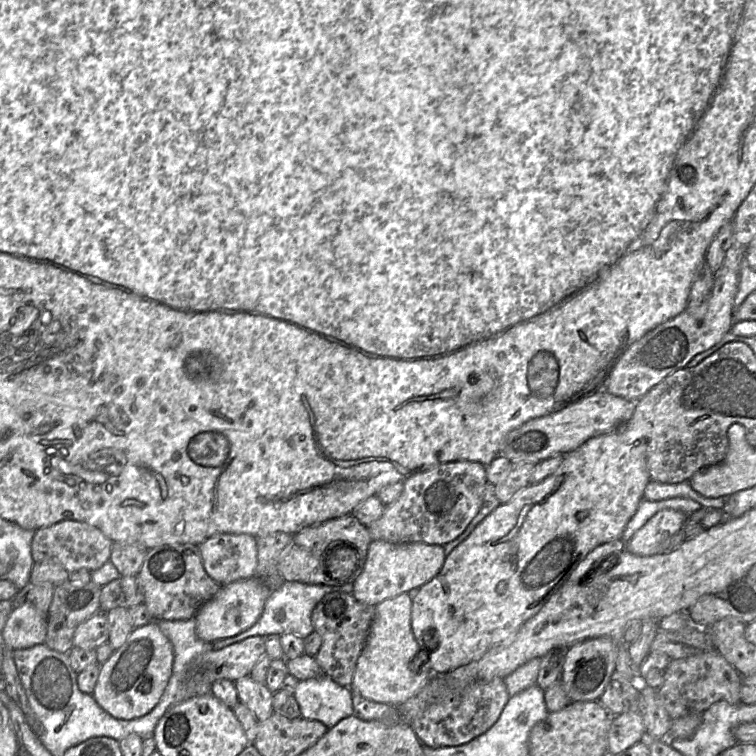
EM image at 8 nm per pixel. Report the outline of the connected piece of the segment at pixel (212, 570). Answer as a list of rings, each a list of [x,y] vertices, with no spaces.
[[[223,533],[199,545],[206,573],[220,586],[254,577],[257,538],[248,534]]]

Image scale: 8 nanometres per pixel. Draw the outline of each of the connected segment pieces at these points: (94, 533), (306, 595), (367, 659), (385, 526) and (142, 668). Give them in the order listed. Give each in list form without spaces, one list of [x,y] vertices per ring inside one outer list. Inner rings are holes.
[[[63,520],[35,531],[31,542],[31,554],[34,562],[56,560],[68,573],[79,569],[92,572],[109,560],[113,544],[114,542],[97,527],[75,520]]]
[[[285,581],[284,584],[276,591],[271,592],[267,601],[265,602],[263,612],[258,621],[249,629],[239,633],[236,636],[223,638],[211,644],[212,650],[220,650],[231,644],[240,642],[246,638],[254,636],[269,636],[269,635],[284,635],[294,634],[301,639],[305,639],[309,634],[314,631],[311,615],[314,607],[328,594],[339,591],[352,593],[353,583],[347,583],[343,586],[327,586],[327,585],[312,585],[300,582]],[[283,611],[285,619],[277,621],[275,615]]]
[[[404,592],[375,606],[366,644],[357,660],[349,688],[364,698],[392,706],[402,705],[420,692],[432,677],[430,650],[420,648],[411,628],[412,598]]]
[[[468,460],[447,462],[418,472],[403,482],[404,489],[401,495],[393,503],[385,505],[382,516],[368,526],[371,539],[396,544],[426,543],[443,546],[461,535],[478,514],[483,504],[487,481],[486,466]]]
[[[156,621],[135,628],[123,645],[101,664],[92,693],[97,704],[117,719],[131,720],[149,713],[160,701],[172,675],[174,649]]]

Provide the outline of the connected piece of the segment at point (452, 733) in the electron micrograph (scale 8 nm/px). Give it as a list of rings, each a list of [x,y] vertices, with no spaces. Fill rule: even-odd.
[[[502,678],[474,681],[465,688],[444,689],[439,699],[429,703],[413,719],[412,727],[423,746],[460,746],[488,731],[499,719],[509,699],[510,695]]]

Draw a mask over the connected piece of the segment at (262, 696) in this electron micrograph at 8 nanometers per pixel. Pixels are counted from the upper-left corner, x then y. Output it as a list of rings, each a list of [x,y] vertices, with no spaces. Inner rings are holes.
[[[250,676],[240,678],[234,683],[239,702],[251,710],[258,723],[271,716],[273,713],[273,693],[267,688],[266,684],[258,683]]]

